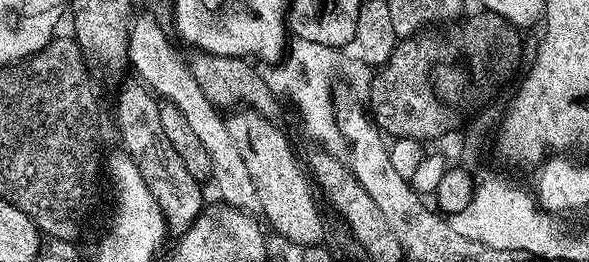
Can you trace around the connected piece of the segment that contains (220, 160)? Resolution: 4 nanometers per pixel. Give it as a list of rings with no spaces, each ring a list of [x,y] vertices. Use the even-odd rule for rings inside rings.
[[[133,16],[128,26],[128,62],[130,69],[137,73],[135,76],[157,98],[182,111],[194,135],[198,135],[198,139],[205,144],[212,164],[211,180],[216,181],[216,189],[221,197],[219,200],[238,209],[251,210],[257,204],[256,188],[246,168],[246,159],[242,159],[242,151],[238,151],[238,143],[230,135],[225,114],[214,103],[210,103],[210,99],[206,99],[202,87],[198,87],[198,79],[194,79],[190,71],[188,61],[180,58],[167,31],[154,18]]]

